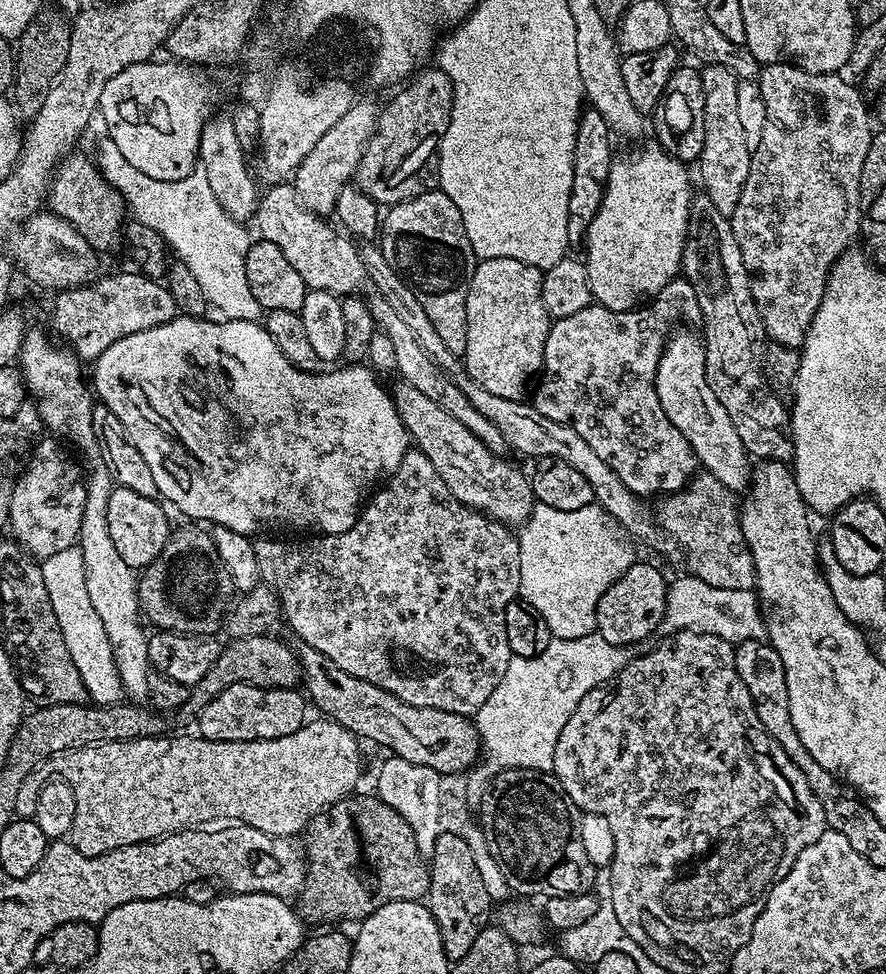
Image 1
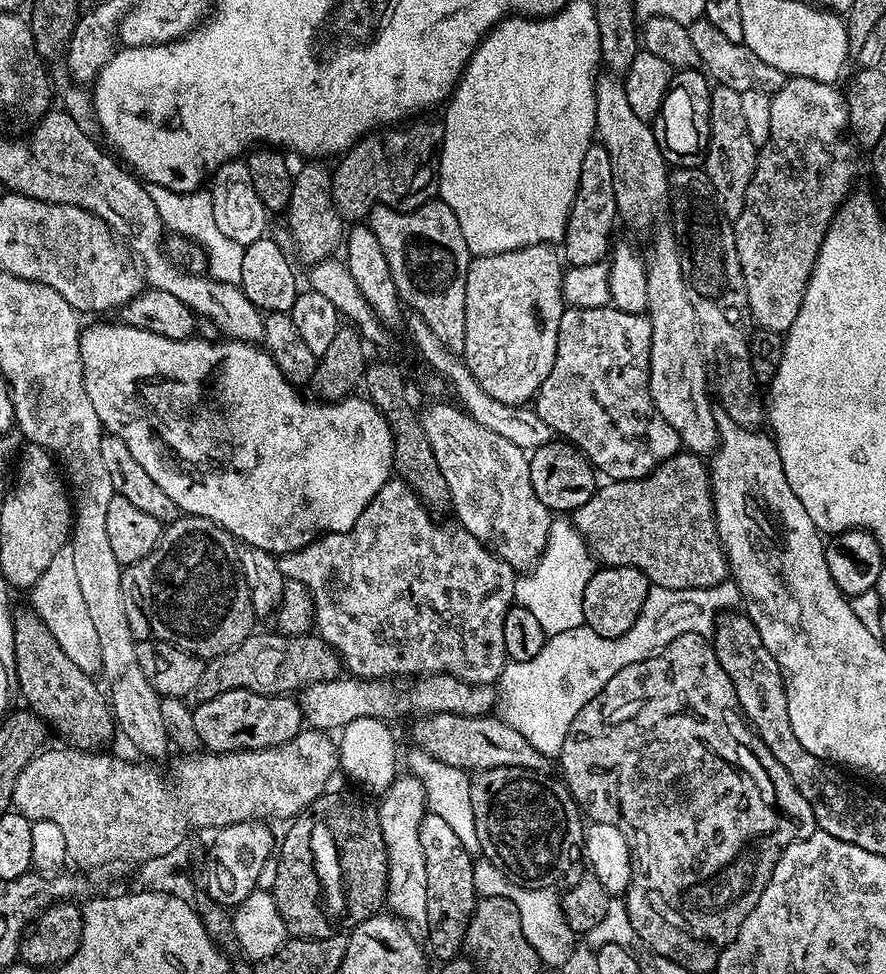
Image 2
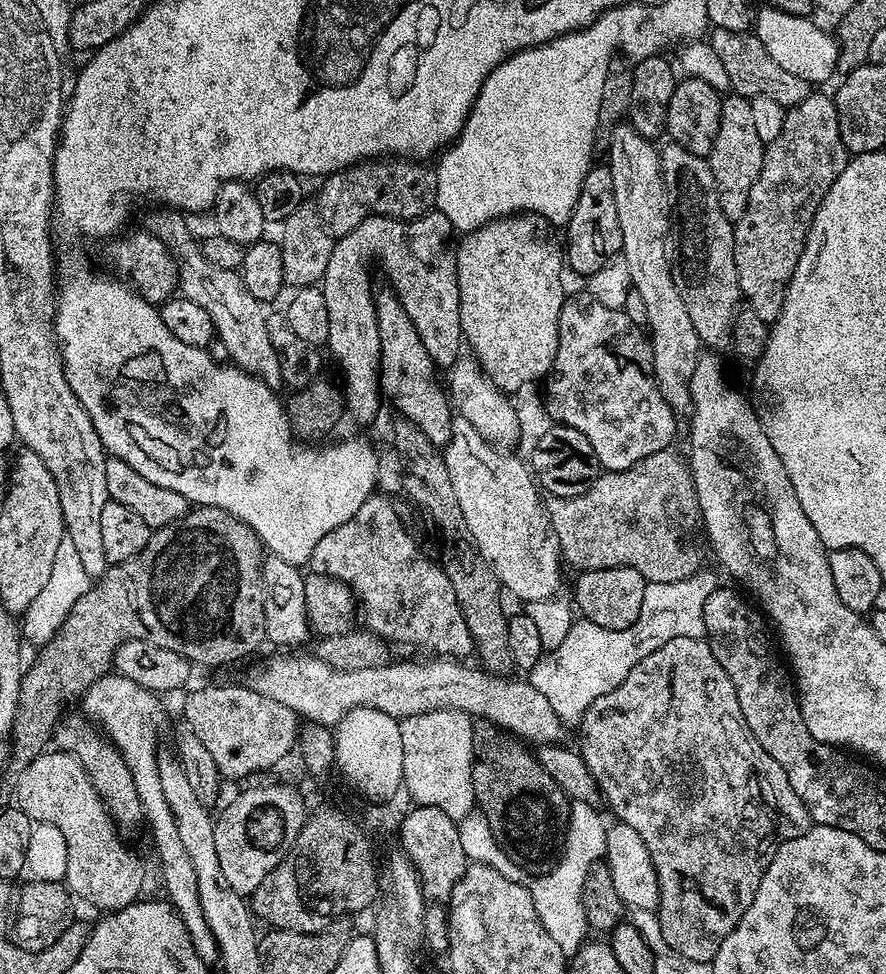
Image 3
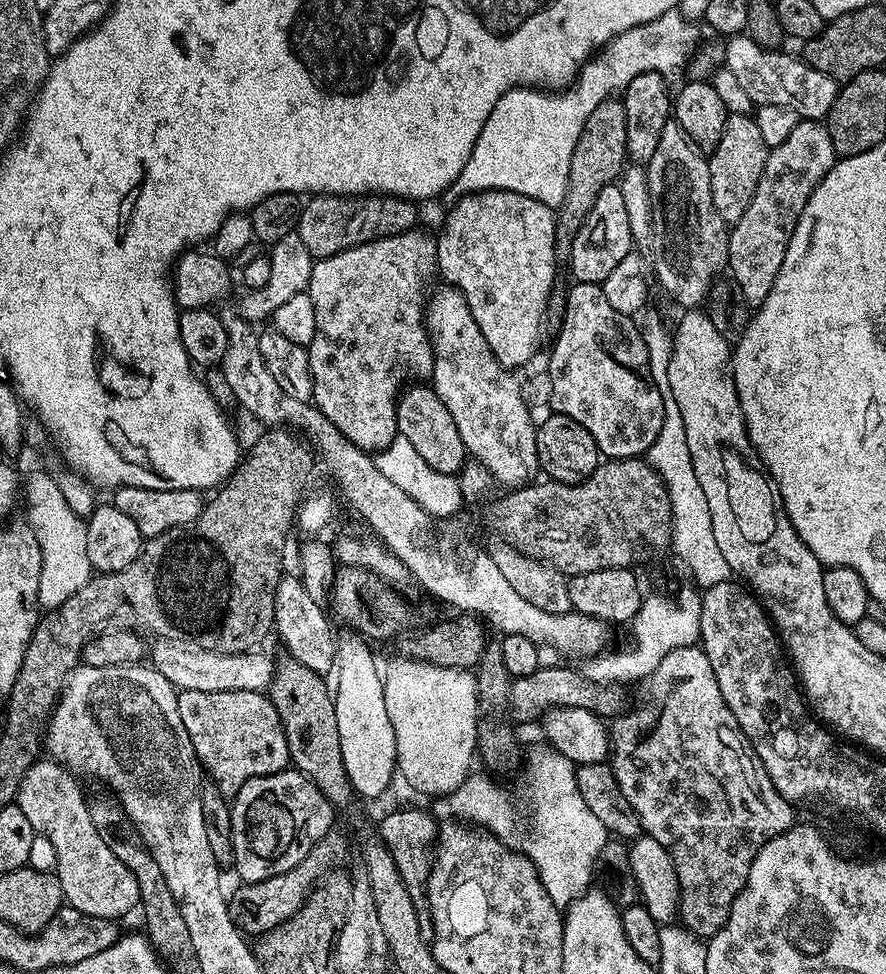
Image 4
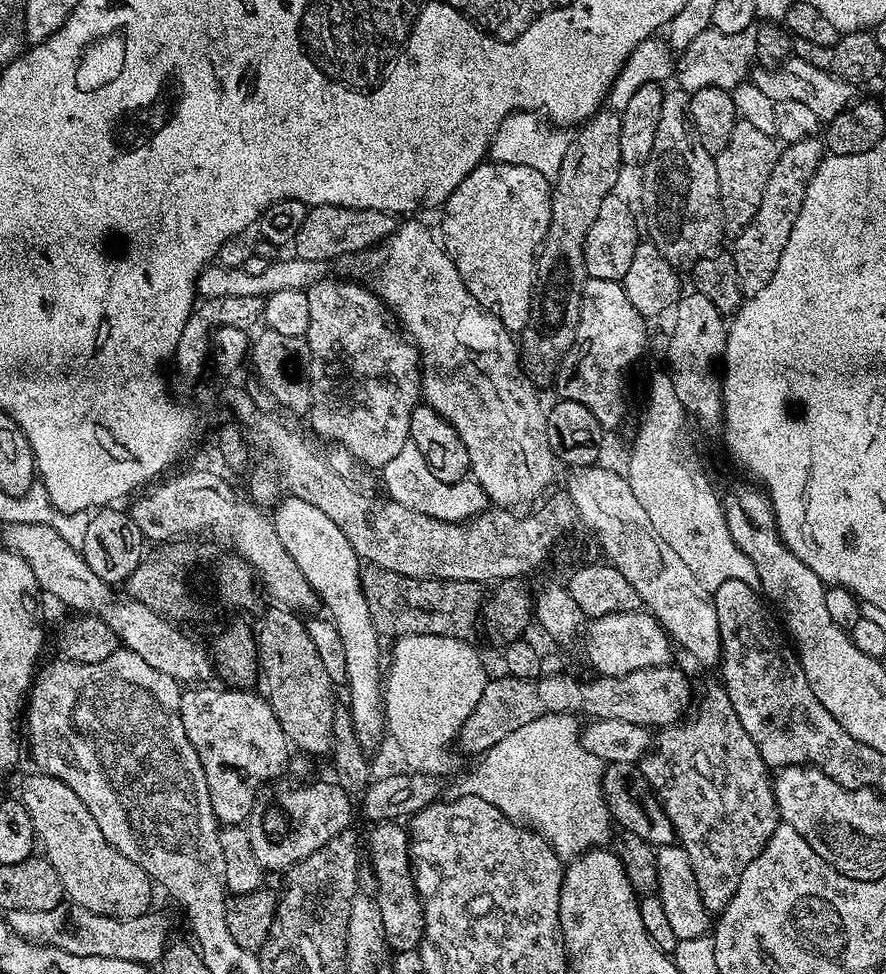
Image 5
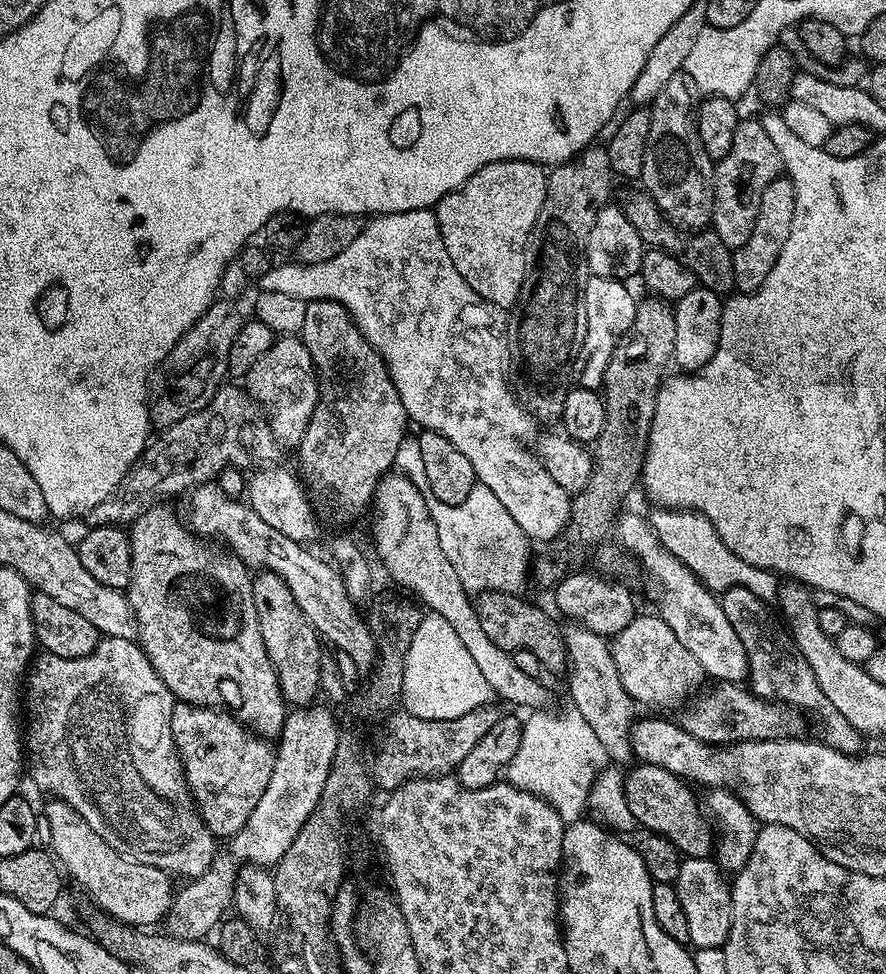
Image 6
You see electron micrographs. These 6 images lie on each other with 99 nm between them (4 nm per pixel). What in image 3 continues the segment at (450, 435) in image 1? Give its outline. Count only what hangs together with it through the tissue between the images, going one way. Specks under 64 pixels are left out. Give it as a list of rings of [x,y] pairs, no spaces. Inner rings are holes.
[[[459,418],[453,419],[452,436],[442,451],[450,470],[450,482],[454,482],[454,495],[458,497],[458,506],[462,506],[462,518],[466,518],[468,536],[496,579],[523,602],[553,599],[560,588],[562,553],[542,500],[540,504],[541,493],[529,465],[511,456],[508,453],[511,451],[491,444],[478,430],[474,430],[474,426],[470,426],[470,422]]]

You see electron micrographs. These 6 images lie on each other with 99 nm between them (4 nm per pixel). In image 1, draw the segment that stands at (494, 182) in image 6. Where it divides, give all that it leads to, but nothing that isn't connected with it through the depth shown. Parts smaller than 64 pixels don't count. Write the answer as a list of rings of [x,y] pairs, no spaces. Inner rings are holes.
[[[490,258],[480,260],[476,265],[471,280],[468,281],[466,294],[466,350],[463,354],[464,369],[468,376],[482,386],[482,390],[490,390],[490,394],[498,394],[498,398],[524,400],[529,395],[528,379],[535,377],[544,367],[544,351],[550,327],[550,317],[543,304],[544,272],[530,266],[526,262],[518,262],[518,258]]]

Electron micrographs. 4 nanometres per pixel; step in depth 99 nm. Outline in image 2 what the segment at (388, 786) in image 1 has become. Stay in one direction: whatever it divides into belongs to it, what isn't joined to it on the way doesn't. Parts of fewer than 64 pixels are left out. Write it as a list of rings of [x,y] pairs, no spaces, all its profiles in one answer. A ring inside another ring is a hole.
[[[411,774],[397,775],[396,780],[379,797],[378,811],[382,836],[388,851],[388,895],[386,908],[393,916],[399,916],[417,933],[428,931],[426,918],[426,854],[422,852],[420,827],[426,814],[428,799],[422,782]]]

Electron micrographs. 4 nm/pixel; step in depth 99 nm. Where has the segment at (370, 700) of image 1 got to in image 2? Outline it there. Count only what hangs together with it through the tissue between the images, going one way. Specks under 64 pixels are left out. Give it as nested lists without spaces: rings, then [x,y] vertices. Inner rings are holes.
[[[433,712],[419,717],[420,720],[412,728],[412,744],[423,749],[435,760],[441,760],[443,764],[449,764],[455,768],[471,770],[473,773],[482,770],[490,770],[498,766],[518,766],[535,772],[548,772],[550,766],[549,757],[544,756],[539,750],[518,732],[512,725],[508,725],[504,719],[496,714],[482,716],[459,716],[453,712]]]

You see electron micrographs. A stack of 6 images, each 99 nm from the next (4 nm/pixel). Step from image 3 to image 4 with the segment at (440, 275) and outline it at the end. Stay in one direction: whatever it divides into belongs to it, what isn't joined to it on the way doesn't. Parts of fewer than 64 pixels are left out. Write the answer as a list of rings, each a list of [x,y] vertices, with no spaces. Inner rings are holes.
[[[421,230],[394,234],[386,238],[371,240],[365,244],[359,244],[353,248],[342,250],[333,256],[319,257],[313,263],[307,294],[310,302],[314,302],[314,320],[316,329],[314,338],[306,345],[310,358],[310,374],[312,375],[312,399],[311,402],[345,435],[346,439],[358,448],[365,450],[379,450],[385,448],[396,437],[396,402],[400,384],[400,372],[413,372],[416,378],[431,377],[434,370],[436,356],[432,352],[432,341],[426,323],[426,299],[424,300],[424,268],[420,264],[432,264],[436,258],[436,240],[428,237]]]

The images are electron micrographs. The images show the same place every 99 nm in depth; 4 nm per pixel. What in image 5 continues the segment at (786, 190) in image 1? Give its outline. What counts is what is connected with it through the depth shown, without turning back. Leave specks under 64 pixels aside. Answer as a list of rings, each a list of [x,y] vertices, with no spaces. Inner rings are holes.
[[[816,136],[780,148],[780,157],[774,162],[774,170],[770,170],[766,190],[762,190],[762,206],[758,206],[758,214],[754,214],[748,225],[735,233],[733,240],[736,241],[730,247],[734,270],[738,270],[741,297],[756,296],[758,290],[765,288],[770,278],[774,278],[778,258],[782,258],[782,250],[786,250],[786,242],[790,242],[794,222],[798,222],[802,198],[806,198],[806,186],[825,155],[826,149]]]

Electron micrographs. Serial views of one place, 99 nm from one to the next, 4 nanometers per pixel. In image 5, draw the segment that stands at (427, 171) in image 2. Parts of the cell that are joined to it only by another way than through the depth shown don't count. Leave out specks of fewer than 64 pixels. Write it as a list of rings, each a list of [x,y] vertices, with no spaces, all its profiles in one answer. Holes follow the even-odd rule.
[[[318,204],[309,207],[306,214],[306,222],[298,229],[294,241],[295,255],[302,260],[322,260],[331,262],[339,256],[351,258],[365,248],[372,248],[380,244],[390,234],[394,234],[397,217],[390,212],[374,210],[373,208],[343,208],[342,206],[330,206]]]

